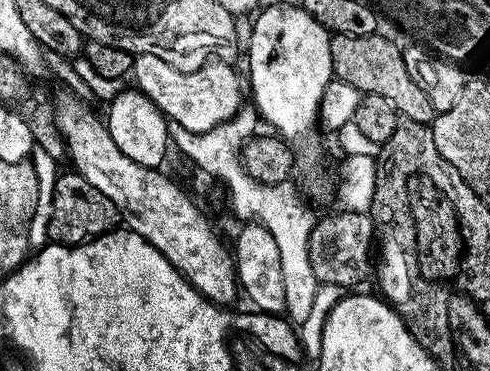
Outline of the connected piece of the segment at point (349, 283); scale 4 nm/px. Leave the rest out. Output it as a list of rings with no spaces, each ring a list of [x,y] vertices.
[[[339,209],[338,214],[322,218],[314,227],[309,227],[306,251],[316,272],[319,284],[340,285],[345,288],[358,288],[370,274],[370,257],[376,254],[374,219],[369,213],[357,214],[351,210]]]

